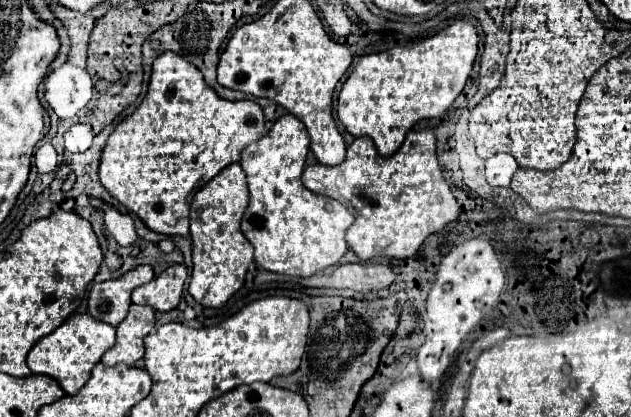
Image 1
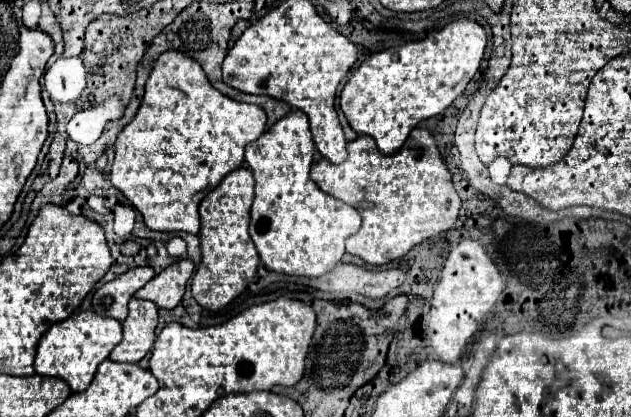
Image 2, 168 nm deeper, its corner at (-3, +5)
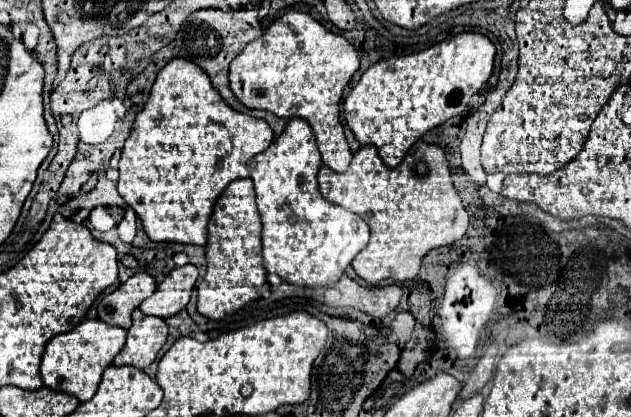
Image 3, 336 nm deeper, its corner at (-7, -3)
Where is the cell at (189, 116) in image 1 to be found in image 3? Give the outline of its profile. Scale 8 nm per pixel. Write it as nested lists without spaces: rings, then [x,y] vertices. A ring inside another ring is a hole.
[[[173,58],[155,78],[149,100],[133,122],[133,130],[119,160],[119,194],[139,216],[145,234],[153,242],[207,244],[207,222],[221,192],[239,178],[247,178],[247,162],[269,148],[273,130],[265,120],[233,110],[215,92],[209,76],[193,62]]]

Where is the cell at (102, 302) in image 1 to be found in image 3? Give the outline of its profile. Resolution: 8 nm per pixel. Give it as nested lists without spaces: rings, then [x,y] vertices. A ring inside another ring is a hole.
[[[139,272],[139,274],[131,276],[115,292],[111,292],[99,300],[99,304],[97,304],[99,320],[127,330],[131,326],[131,312],[135,308],[139,308],[139,304],[145,298],[149,298],[155,292],[155,288],[157,288],[157,284],[147,272]]]

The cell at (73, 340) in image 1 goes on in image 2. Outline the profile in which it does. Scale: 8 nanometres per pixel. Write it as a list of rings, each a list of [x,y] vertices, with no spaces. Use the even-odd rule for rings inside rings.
[[[93,310],[75,312],[63,322],[53,324],[43,338],[39,340],[35,354],[35,372],[43,376],[55,376],[65,380],[73,392],[83,392],[95,372],[97,366],[109,356],[109,352],[121,342],[121,322],[115,318],[103,318]]]

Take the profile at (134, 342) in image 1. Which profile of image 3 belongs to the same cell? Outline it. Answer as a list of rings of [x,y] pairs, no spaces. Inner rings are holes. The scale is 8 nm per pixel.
[[[139,308],[133,312],[133,324],[127,332],[127,342],[123,350],[115,356],[115,366],[135,366],[135,368],[147,368],[161,346],[167,340],[167,324],[163,318],[147,316]]]

